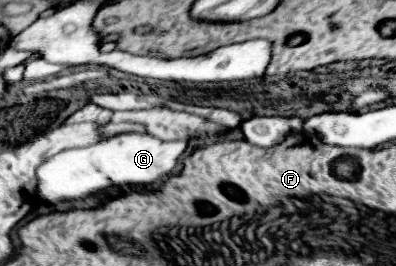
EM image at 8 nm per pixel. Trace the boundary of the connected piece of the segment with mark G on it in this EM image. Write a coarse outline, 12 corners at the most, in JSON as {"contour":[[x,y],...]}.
{"contour":[[118,134],[38,170],[36,198],[60,202],[148,186],[188,142]]}

